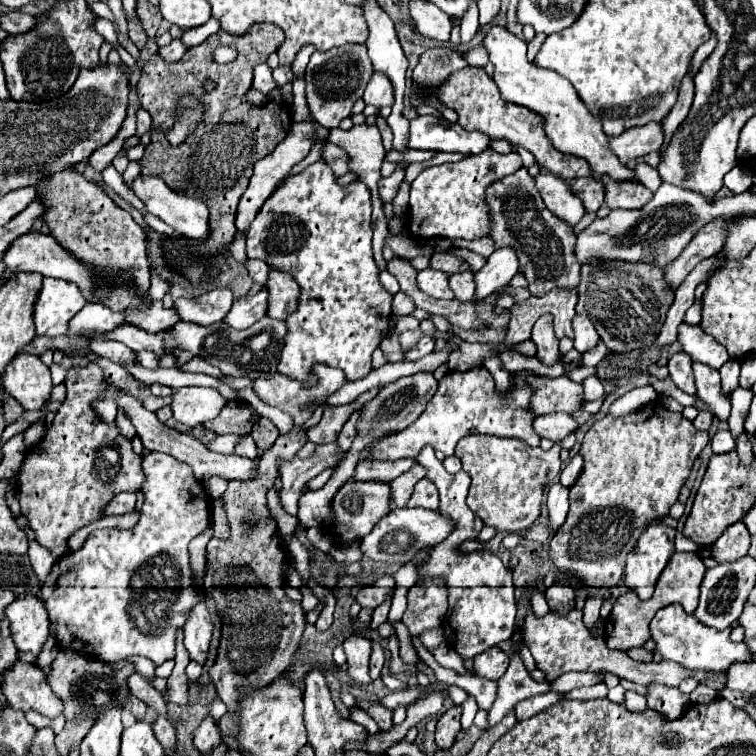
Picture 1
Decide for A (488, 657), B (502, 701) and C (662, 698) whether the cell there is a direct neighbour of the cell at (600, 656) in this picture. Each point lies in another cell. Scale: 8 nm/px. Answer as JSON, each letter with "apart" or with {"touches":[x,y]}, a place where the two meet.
{"A":"apart","B":{"touches":[522,633]},"C":{"touches":[662,684]}}

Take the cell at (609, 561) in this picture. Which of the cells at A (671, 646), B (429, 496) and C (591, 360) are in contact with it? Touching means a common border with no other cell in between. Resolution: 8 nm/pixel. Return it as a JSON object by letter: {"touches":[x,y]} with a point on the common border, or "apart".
{"A":"apart","B":"apart","C":"apart"}

